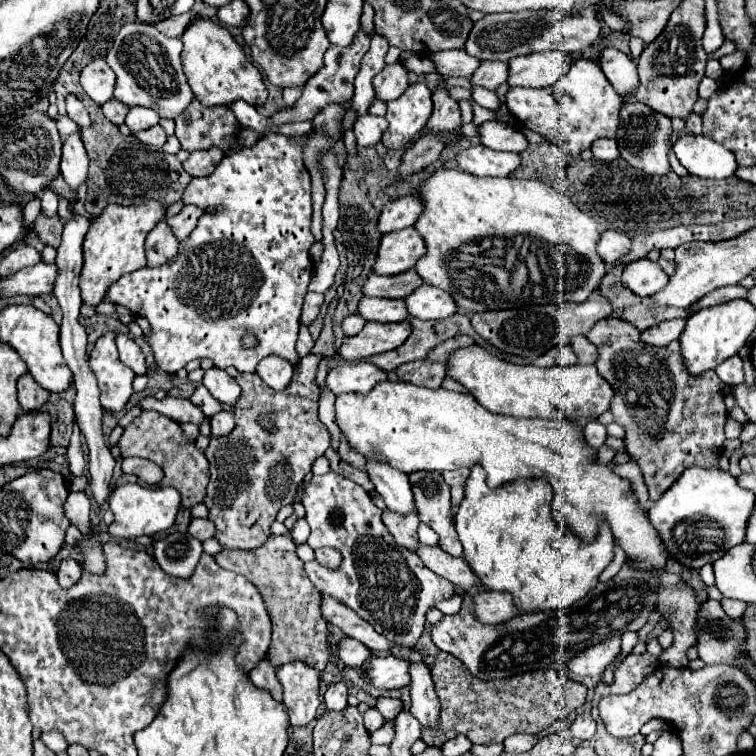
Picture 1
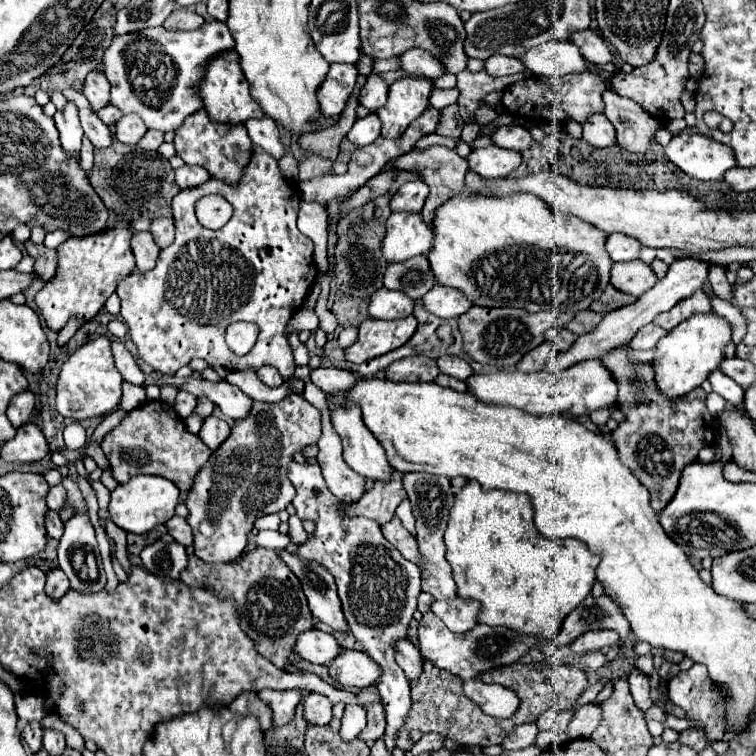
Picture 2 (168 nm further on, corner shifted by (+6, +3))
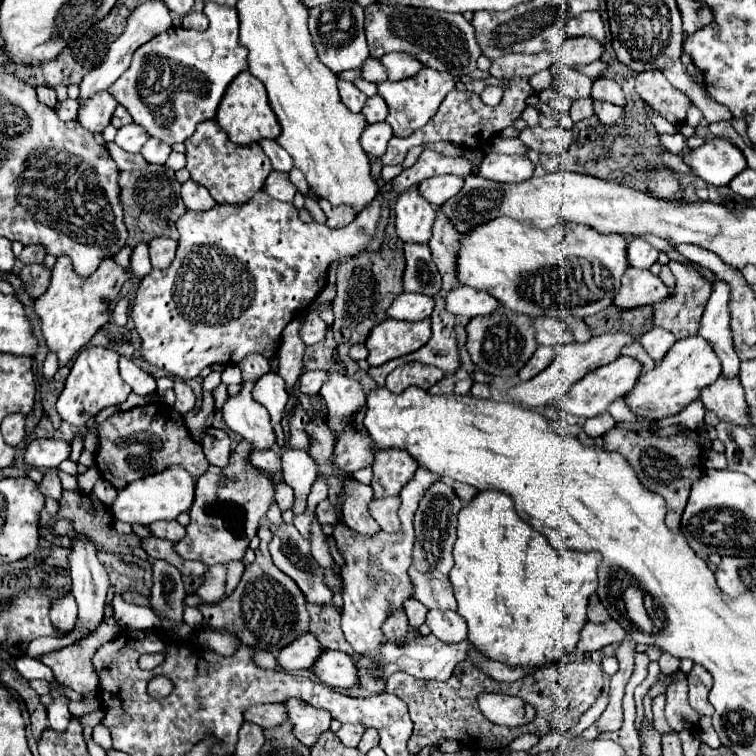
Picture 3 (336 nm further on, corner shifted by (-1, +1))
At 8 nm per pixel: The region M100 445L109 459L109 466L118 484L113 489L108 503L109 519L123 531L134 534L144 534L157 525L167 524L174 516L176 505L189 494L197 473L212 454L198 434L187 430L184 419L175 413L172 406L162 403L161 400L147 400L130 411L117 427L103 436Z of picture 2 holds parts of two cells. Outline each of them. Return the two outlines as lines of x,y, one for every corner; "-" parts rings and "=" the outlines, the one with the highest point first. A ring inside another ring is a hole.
147,400
130,411
117,427
103,436
100,445
117,484
127,483
139,474
156,475
174,483
183,498
191,491
197,473
212,454
198,434
187,430
184,419
172,406
161,400
=
139,474
113,489
108,503
109,519
123,531
144,534
157,525
167,524
167,521
174,516
176,505
183,499
178,487
164,477

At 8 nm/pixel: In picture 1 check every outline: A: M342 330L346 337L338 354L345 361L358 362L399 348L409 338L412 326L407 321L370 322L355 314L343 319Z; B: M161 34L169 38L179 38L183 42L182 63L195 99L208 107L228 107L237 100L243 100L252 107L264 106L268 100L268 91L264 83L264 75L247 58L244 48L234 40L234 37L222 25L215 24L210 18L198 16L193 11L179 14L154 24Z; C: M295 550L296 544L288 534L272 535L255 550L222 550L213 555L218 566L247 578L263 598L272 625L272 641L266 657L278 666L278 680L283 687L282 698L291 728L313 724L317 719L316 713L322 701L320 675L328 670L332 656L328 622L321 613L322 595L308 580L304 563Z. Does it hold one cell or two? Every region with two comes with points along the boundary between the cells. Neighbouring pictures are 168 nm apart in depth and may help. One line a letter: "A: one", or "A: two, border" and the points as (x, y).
A: two, border (366, 321), (357, 333), (346, 337)
B: two, border (198, 17), (184, 30), (180, 38)
C: two, border (278, 667), (288, 661), (297, 660), (315, 668), (321, 673)

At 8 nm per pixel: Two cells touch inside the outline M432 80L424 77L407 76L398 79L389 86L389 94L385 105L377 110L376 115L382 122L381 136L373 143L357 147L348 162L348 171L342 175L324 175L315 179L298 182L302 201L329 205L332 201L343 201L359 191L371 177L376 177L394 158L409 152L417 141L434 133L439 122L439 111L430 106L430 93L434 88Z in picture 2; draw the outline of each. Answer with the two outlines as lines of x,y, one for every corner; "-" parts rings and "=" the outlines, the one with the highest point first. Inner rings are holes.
407,76
389,86
386,103
376,112
382,122
381,137
389,140
402,137
409,125
431,107
433,84
428,78
=
427,108
426,111
420,115
412,125
405,130
402,137
399,139
389,140
383,137
377,137
373,143
364,147
357,147
353,151
350,161
348,162
348,171
342,175
324,175
315,179
298,182
298,187
302,196
302,201
314,202
321,205
329,205
332,201
343,201
352,197
356,191
359,191
371,177
376,177
377,173
382,172
394,158
398,158
404,153
409,152
417,144
417,141
428,135
434,133
439,122
439,111
437,108

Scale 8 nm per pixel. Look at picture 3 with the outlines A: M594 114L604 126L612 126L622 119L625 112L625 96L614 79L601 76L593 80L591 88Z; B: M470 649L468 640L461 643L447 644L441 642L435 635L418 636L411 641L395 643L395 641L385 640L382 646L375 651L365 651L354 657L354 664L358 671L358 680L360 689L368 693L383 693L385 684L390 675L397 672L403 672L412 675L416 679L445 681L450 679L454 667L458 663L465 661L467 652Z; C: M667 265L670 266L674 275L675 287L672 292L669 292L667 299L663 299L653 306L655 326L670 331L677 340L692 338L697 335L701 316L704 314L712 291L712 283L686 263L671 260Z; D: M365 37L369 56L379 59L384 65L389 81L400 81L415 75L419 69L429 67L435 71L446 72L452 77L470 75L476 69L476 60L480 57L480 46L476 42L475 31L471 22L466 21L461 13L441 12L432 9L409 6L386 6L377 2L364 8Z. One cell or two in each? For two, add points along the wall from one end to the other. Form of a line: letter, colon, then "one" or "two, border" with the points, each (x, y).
A: two, border (593, 99), (606, 100), (624, 108)
B: one
C: one
D: two, border (378, 58), (390, 51), (403, 51), (423, 66)

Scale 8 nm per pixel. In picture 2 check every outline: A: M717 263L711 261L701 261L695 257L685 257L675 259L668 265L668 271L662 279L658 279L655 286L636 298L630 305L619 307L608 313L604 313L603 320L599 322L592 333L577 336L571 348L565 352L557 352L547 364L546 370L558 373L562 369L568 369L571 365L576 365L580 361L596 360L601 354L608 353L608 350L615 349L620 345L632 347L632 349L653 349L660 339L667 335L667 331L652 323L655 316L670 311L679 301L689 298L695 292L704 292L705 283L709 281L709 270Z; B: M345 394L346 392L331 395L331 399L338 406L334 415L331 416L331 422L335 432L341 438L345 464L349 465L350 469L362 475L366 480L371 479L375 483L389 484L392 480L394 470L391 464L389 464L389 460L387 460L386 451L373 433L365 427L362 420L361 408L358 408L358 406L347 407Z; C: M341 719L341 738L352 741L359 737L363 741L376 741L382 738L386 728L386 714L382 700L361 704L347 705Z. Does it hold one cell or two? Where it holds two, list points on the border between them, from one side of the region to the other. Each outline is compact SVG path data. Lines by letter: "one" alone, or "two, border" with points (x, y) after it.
A: two, border (651, 323), (645, 324), (628, 344)
B: one
C: two, border (364, 706), (366, 724), (358, 735)

